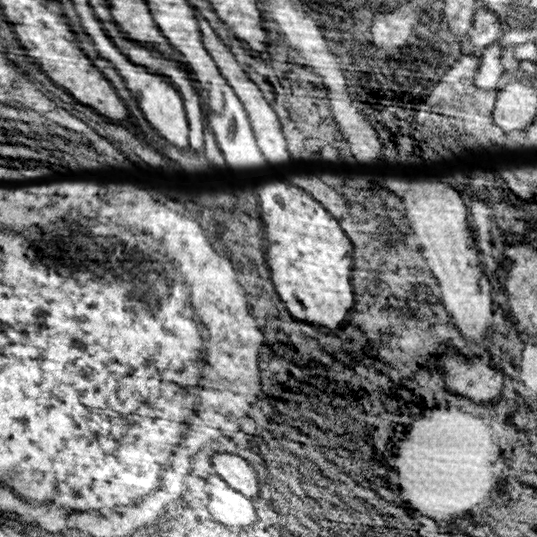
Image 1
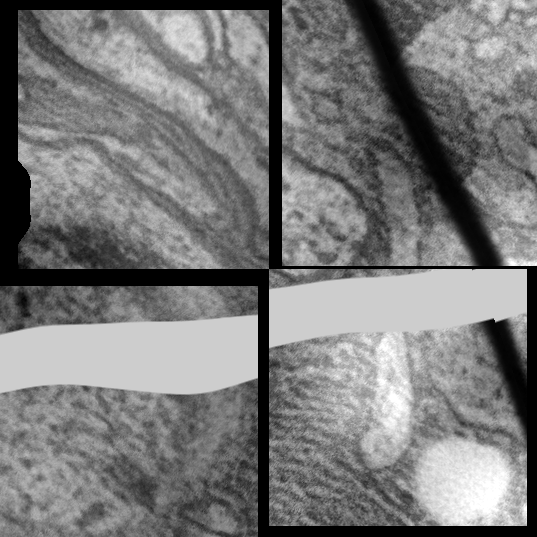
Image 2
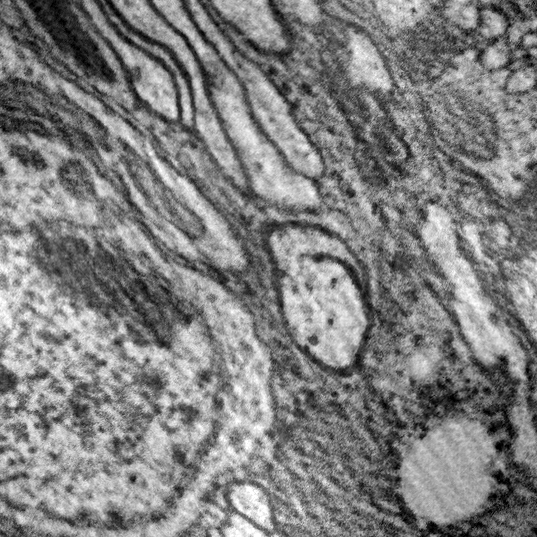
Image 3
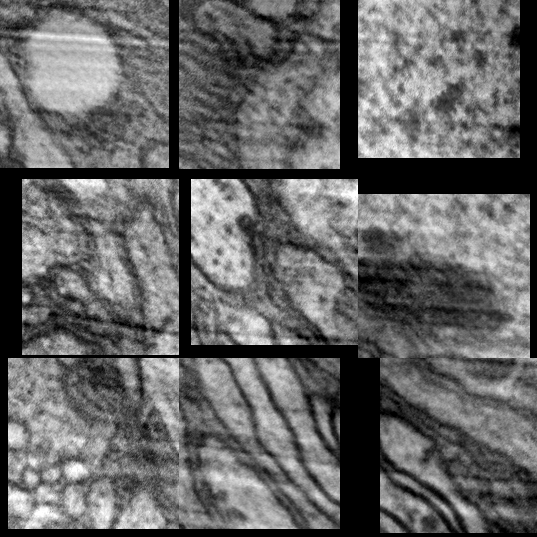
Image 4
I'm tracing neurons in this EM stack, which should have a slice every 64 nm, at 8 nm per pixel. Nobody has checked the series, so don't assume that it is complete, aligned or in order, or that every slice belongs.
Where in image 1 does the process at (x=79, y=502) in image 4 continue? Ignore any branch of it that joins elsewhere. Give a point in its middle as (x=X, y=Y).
(x=486, y=29)

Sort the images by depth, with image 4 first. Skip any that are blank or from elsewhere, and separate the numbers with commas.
4, 3, 1, 2

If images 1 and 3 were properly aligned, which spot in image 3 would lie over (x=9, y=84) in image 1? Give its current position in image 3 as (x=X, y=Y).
(x=13, y=55)

